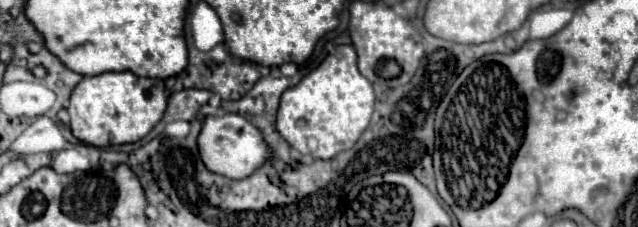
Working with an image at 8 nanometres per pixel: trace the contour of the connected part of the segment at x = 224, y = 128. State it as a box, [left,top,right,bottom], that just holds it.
[196,113,272,179]

